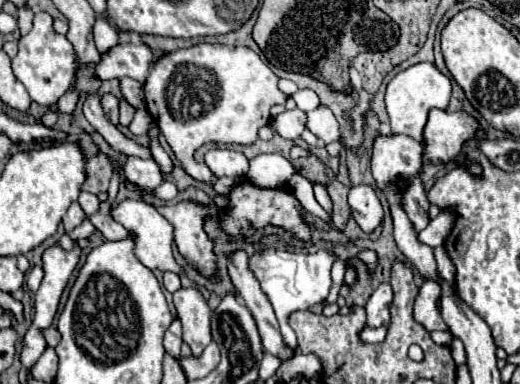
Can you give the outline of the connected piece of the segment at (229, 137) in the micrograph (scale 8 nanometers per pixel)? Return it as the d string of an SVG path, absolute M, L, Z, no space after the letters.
M195 44L191 48L181 48L171 54L159 58L151 74L143 86L147 110L157 122L161 134L171 144L175 156L183 164L185 172L191 174L195 180L215 184L215 176L207 172L205 164L197 164L193 152L207 144L253 144L257 140L257 130L269 124L269 108L273 104L285 104L287 96L277 88L279 78L271 72L271 68L247 46L225 46L225 44Z

